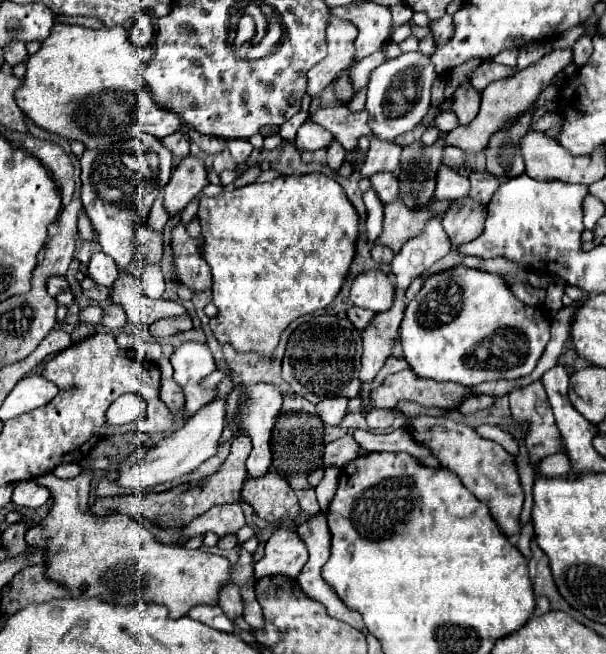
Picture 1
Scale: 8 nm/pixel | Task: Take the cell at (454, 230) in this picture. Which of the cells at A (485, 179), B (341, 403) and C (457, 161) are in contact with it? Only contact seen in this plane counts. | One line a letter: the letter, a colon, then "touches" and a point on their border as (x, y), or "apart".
A: touches (476, 200)
B: apart
C: apart

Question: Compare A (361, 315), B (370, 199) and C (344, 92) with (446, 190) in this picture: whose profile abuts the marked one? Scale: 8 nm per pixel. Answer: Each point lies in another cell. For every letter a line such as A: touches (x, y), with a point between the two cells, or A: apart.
A: apart
B: apart
C: apart

